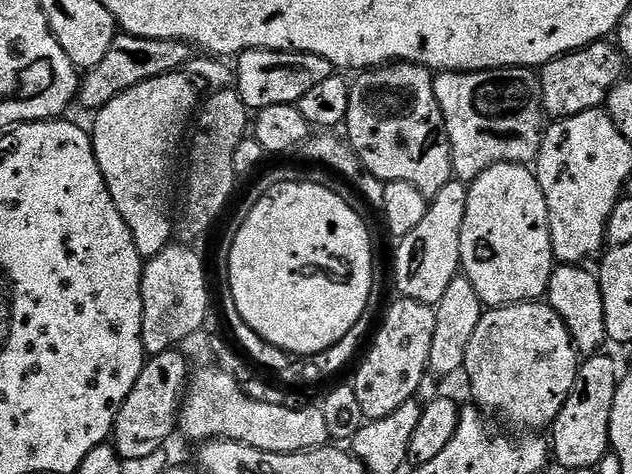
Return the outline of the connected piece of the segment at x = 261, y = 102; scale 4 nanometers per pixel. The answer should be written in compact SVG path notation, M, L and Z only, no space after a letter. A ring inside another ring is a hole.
M250 48L248 52L240 52L233 67L237 91L249 110L298 104L308 90L313 90L313 86L333 75L331 63L317 54L268 48Z

